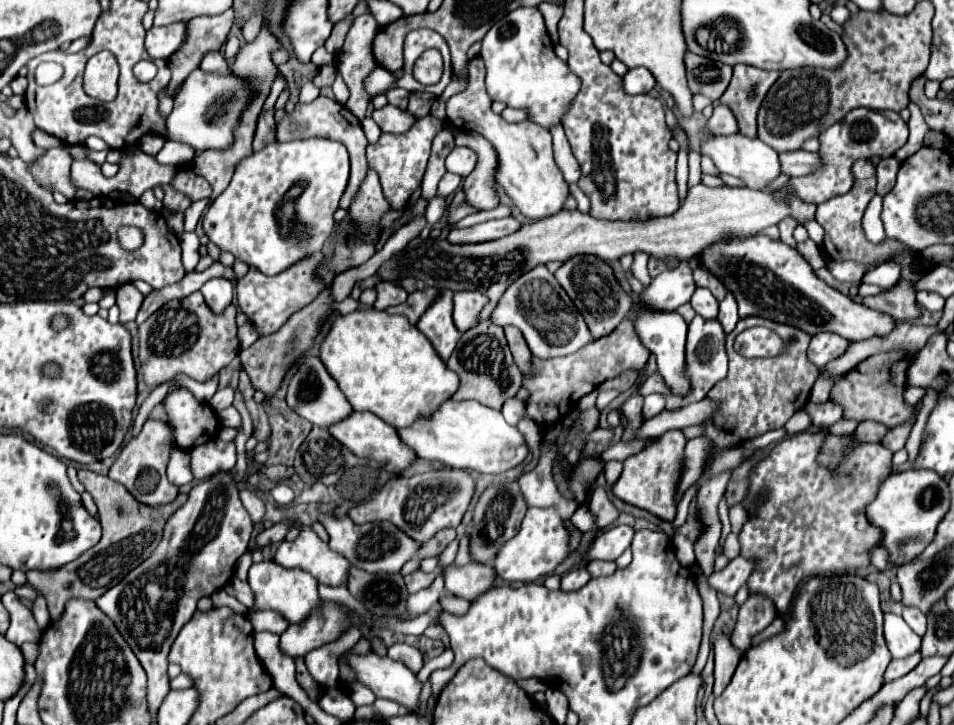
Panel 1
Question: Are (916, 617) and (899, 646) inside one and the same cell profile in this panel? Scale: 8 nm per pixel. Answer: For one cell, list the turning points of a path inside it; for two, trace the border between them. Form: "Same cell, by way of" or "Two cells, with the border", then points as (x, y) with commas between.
Two cells, with the border (901, 615), (907, 621), (908, 627), (910, 627), (910, 629), (912, 629), (914, 633), (917, 633), (918, 635), (922, 636)

